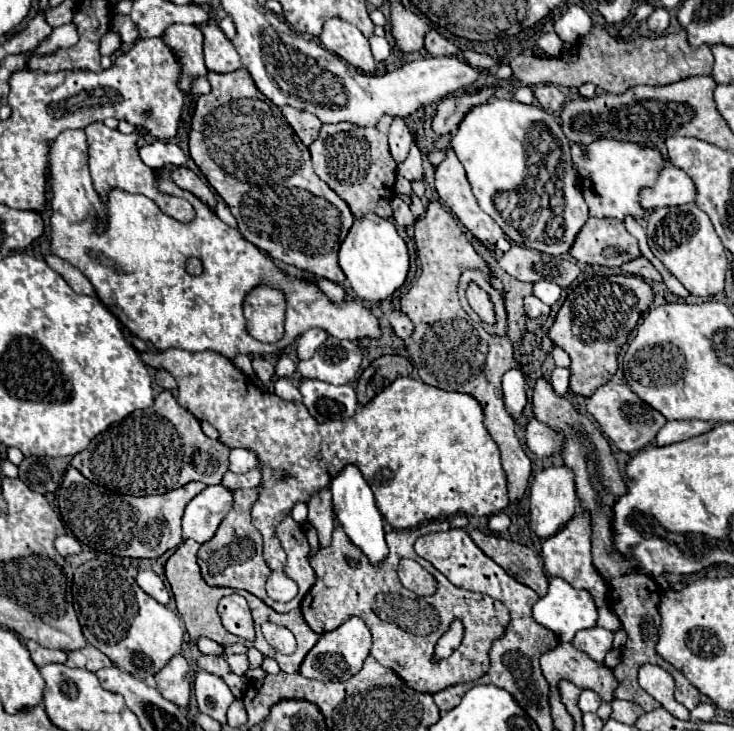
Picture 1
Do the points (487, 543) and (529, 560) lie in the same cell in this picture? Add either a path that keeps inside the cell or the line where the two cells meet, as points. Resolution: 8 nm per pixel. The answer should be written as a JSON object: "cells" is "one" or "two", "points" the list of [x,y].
{"cells":"one","points":[[508,549]]}

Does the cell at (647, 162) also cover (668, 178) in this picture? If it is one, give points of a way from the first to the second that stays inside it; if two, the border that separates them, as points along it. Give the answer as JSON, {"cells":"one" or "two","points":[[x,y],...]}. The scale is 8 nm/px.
{"cells":"two","points":[[650,212],[642,206],[642,194],[646,190],[652,190],[658,183],[659,173],[666,166],[667,161]]}

